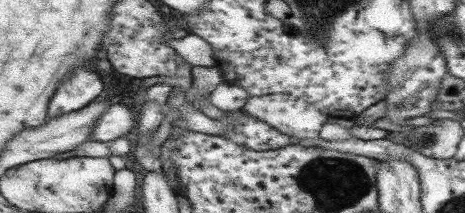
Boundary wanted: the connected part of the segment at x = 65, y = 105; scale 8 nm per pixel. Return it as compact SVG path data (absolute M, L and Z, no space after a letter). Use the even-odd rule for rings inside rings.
M76 68L72 76L56 92L52 98L52 118L71 114L76 110L91 105L106 90L106 82L100 72L92 72L88 68Z

